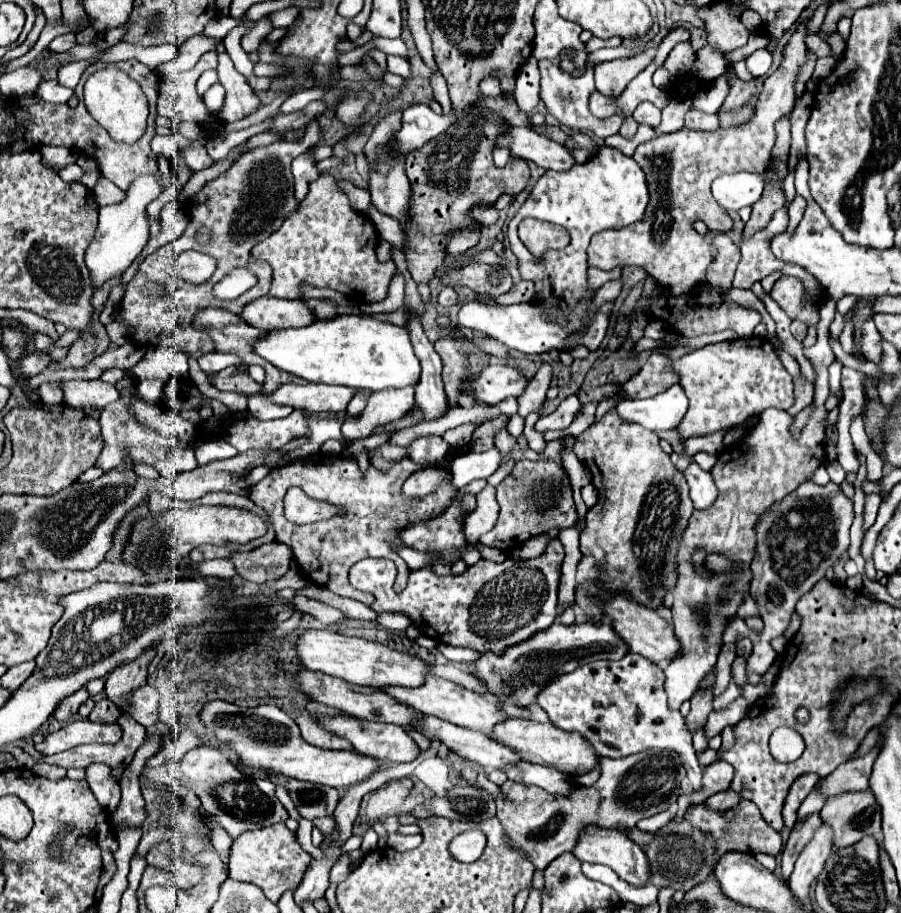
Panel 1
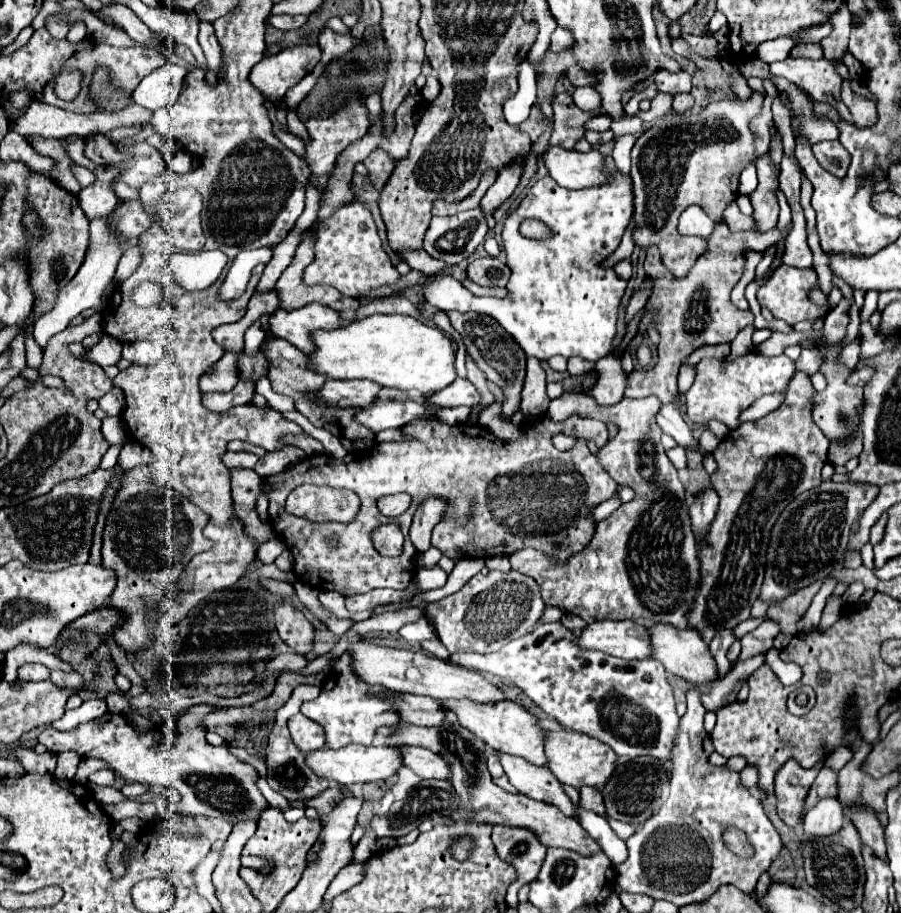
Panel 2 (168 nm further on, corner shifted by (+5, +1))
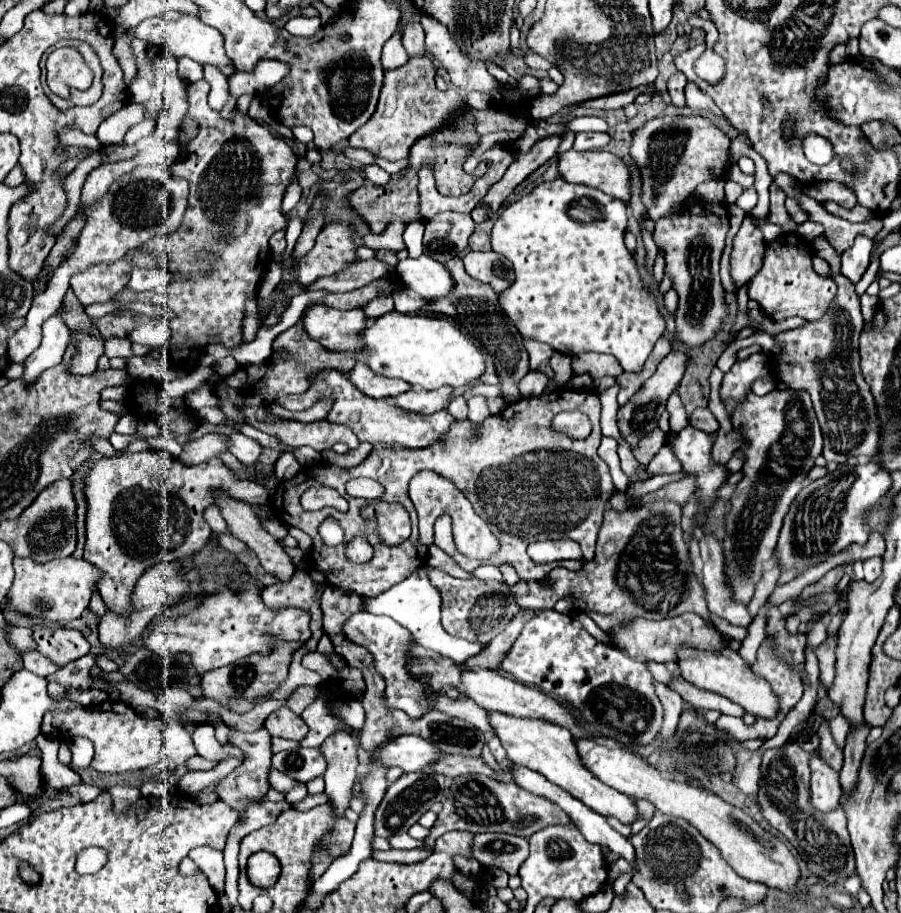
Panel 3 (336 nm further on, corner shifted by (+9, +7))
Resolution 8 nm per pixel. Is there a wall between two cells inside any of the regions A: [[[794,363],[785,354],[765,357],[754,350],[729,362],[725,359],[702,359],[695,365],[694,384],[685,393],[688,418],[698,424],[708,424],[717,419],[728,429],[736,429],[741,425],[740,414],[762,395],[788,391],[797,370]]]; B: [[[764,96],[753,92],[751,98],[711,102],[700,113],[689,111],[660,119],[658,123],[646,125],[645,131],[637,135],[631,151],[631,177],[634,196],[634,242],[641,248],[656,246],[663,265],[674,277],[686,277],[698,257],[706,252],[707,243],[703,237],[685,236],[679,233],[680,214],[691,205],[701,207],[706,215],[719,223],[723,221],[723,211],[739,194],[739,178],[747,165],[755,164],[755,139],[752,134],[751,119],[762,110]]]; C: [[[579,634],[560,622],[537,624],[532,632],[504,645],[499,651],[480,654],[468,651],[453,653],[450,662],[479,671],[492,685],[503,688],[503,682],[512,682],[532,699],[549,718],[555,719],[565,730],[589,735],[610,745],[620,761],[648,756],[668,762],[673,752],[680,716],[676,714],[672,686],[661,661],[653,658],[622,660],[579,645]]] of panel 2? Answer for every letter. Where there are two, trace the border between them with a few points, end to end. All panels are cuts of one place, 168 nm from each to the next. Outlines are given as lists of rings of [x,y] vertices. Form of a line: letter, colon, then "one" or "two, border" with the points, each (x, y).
A: one
B: one
C: one

